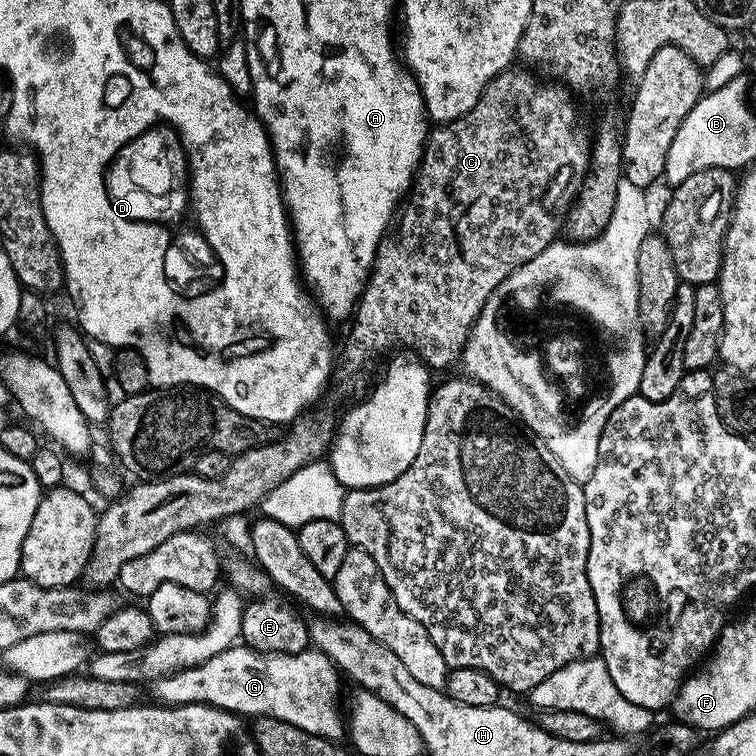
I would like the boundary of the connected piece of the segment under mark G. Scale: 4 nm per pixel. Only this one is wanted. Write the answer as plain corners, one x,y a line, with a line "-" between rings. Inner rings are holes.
233,646
193,668
151,681
150,688
156,699
153,701
164,706
213,704
248,718
278,718
298,726
298,730
340,742
346,736
346,716
343,711
340,713
340,680
341,673
324,652
282,654

